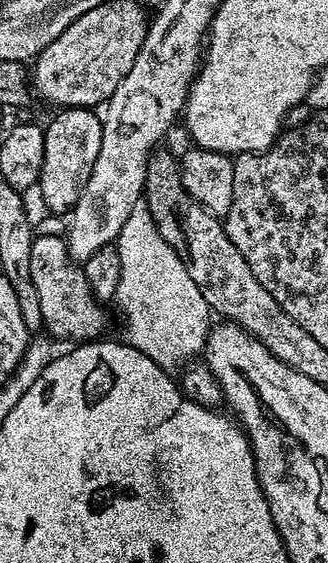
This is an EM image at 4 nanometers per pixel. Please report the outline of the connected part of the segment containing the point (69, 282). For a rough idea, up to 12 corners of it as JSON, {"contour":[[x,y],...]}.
{"contour":[[34,236],[31,279],[50,338],[102,336],[98,301],[61,237]]}

